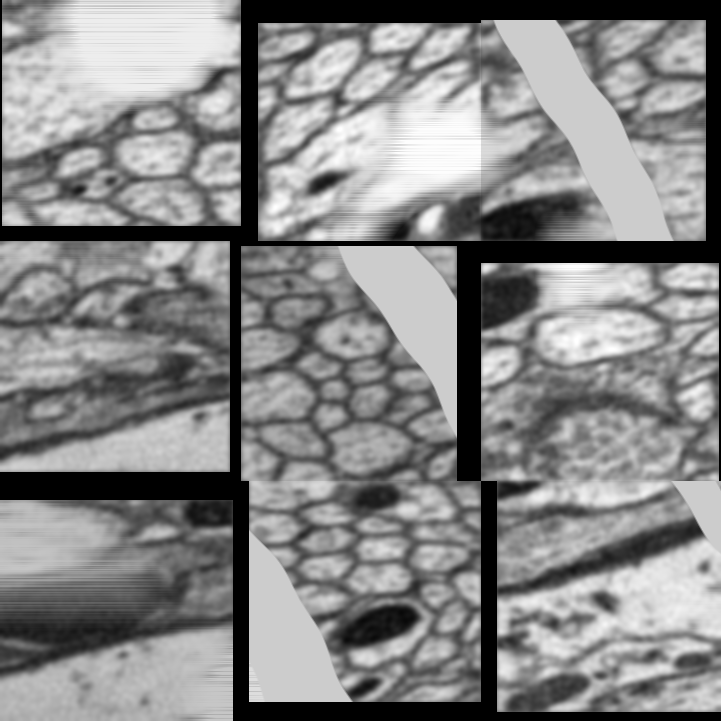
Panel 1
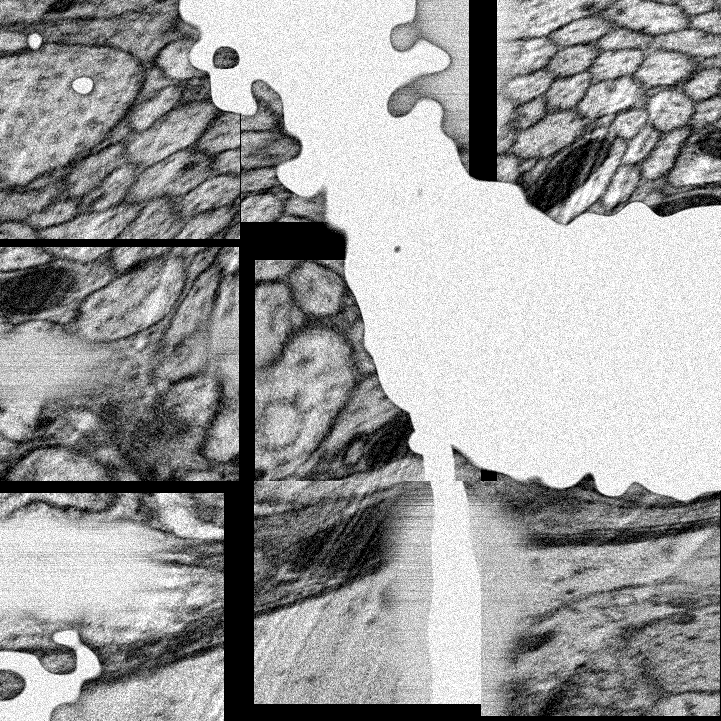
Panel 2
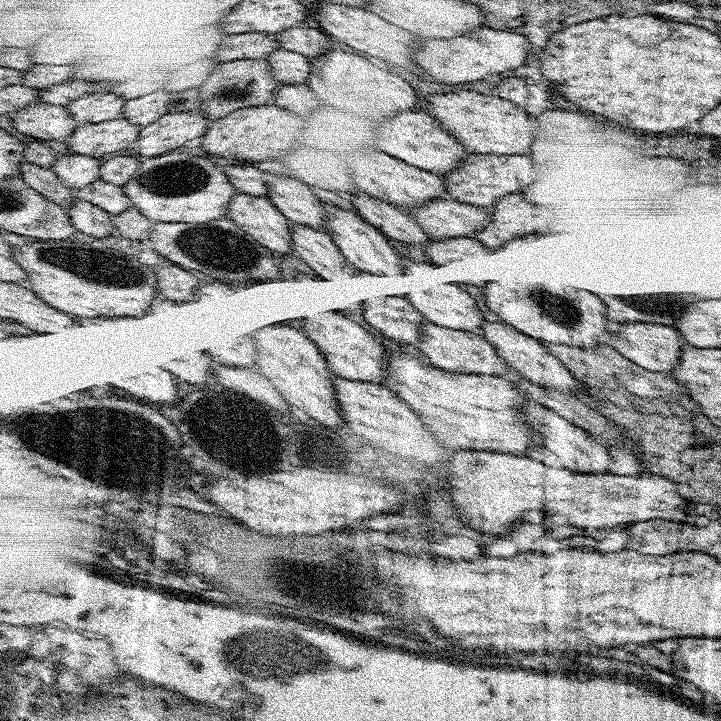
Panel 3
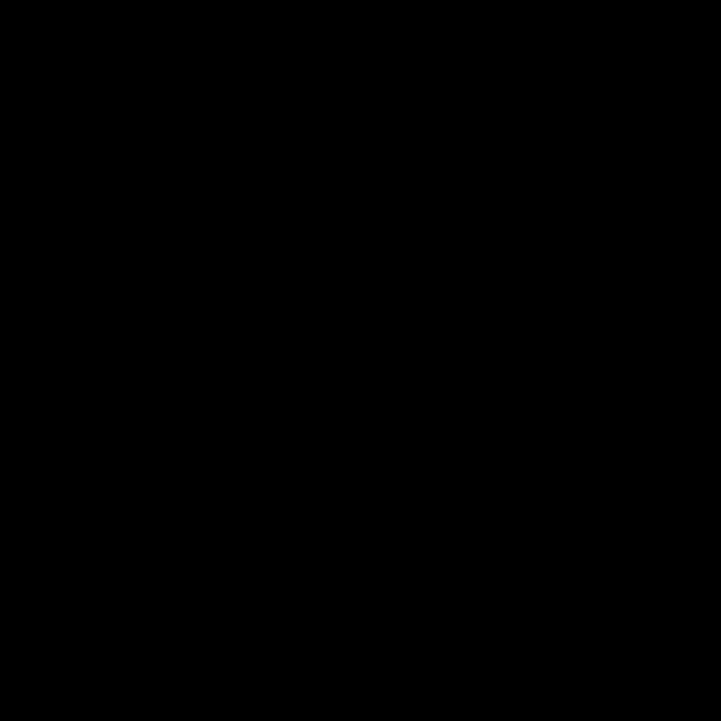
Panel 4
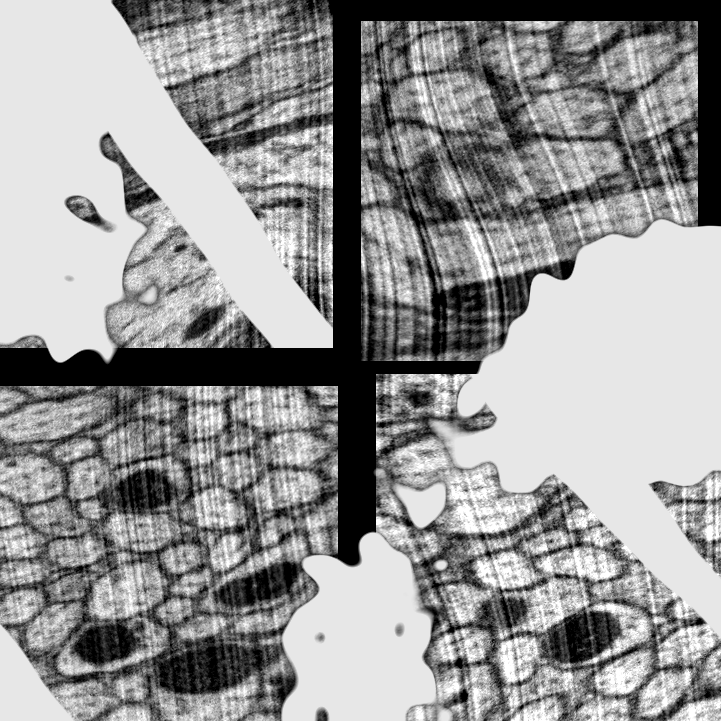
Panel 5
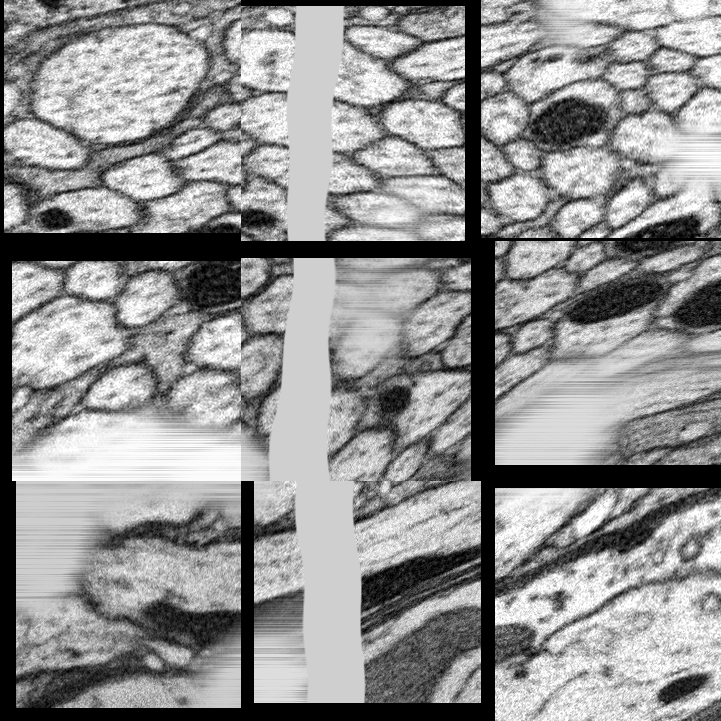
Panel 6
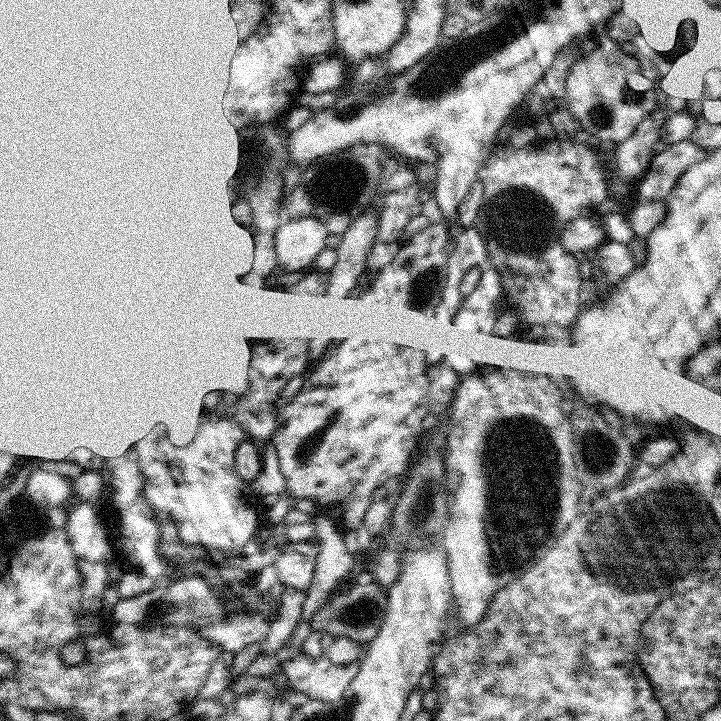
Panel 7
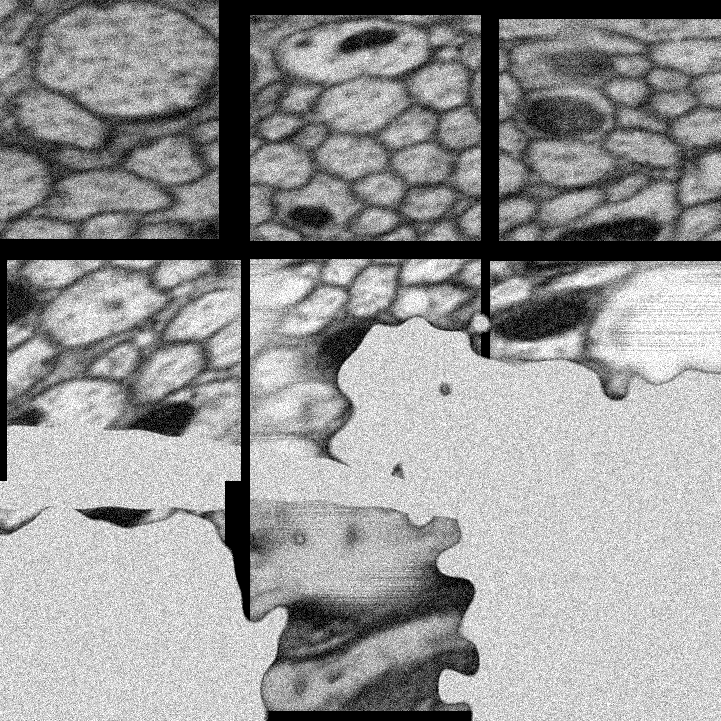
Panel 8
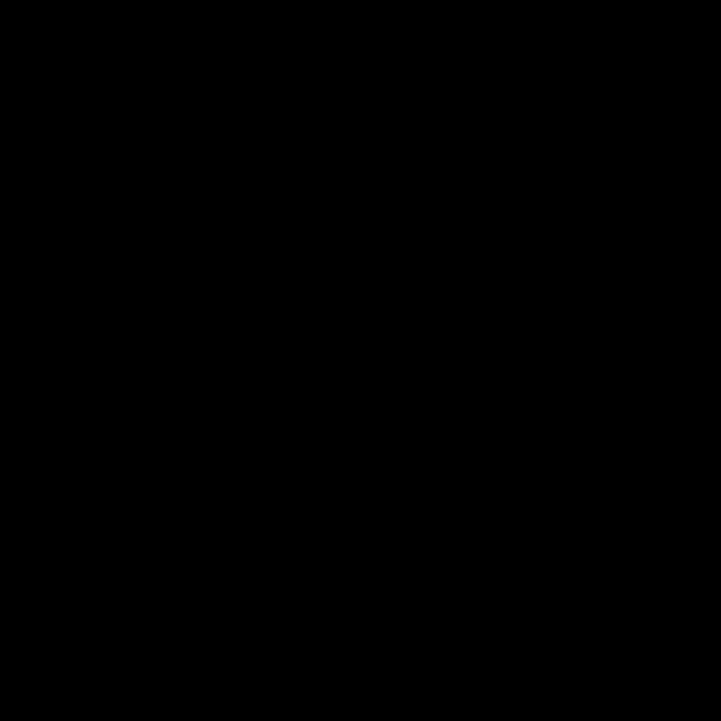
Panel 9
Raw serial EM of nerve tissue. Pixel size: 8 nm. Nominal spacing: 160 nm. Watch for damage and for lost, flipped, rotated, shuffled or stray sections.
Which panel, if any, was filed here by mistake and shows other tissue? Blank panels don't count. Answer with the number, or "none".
7

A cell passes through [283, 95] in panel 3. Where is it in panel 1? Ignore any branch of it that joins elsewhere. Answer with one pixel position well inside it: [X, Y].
[327, 416]

